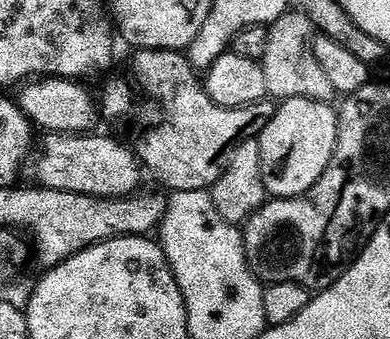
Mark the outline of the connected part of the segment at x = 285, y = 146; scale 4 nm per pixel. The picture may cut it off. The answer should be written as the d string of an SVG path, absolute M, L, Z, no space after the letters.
M294 97L283 101L279 107L260 131L258 143L264 191L269 197L286 200L308 195L322 178L341 139L342 124L331 103Z

